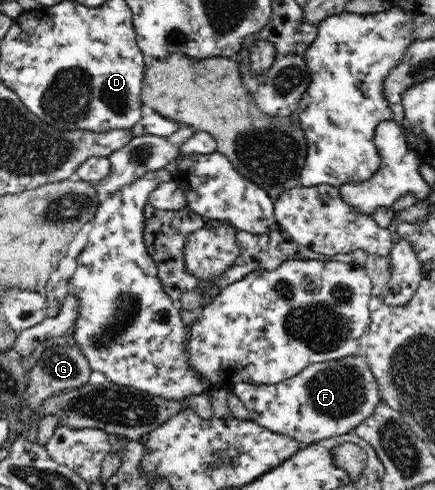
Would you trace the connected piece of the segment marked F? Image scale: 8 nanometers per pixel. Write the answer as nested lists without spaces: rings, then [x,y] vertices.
[[[360,355],[313,364],[299,375],[272,386],[241,382],[233,389],[234,396],[250,412],[252,421],[269,431],[296,439],[301,446],[354,433],[381,403],[375,376]]]

